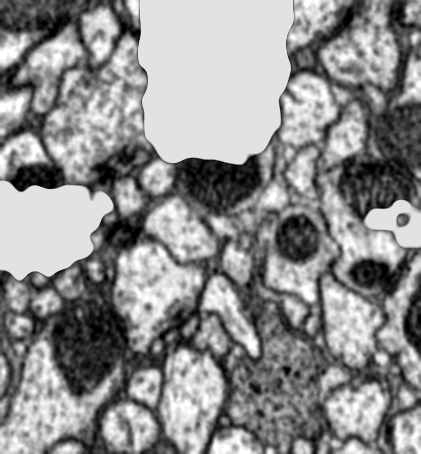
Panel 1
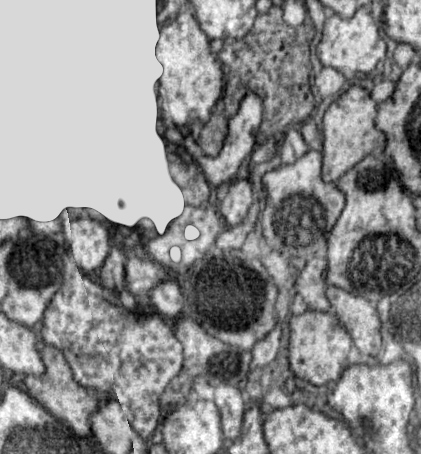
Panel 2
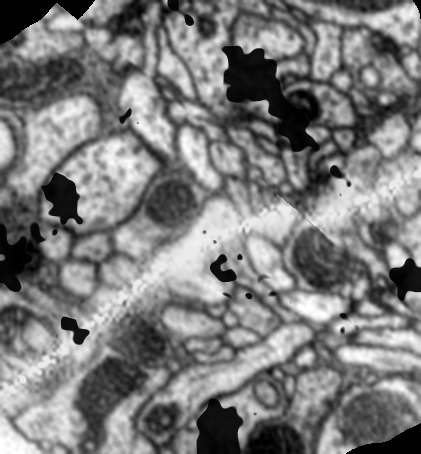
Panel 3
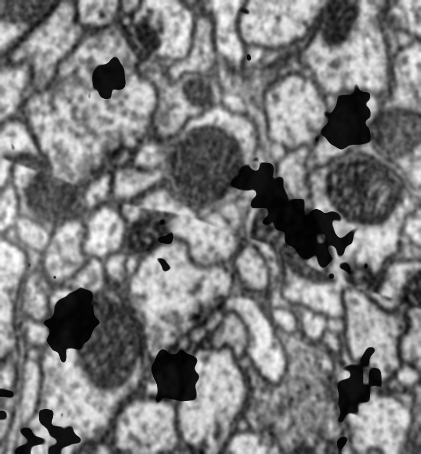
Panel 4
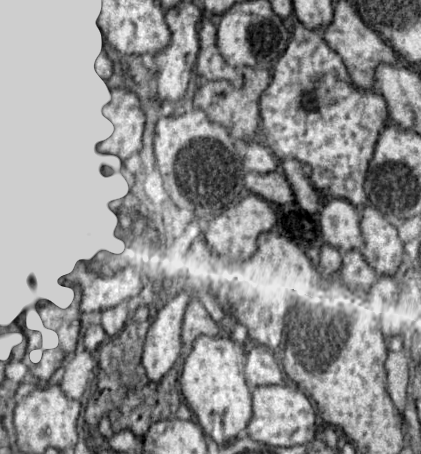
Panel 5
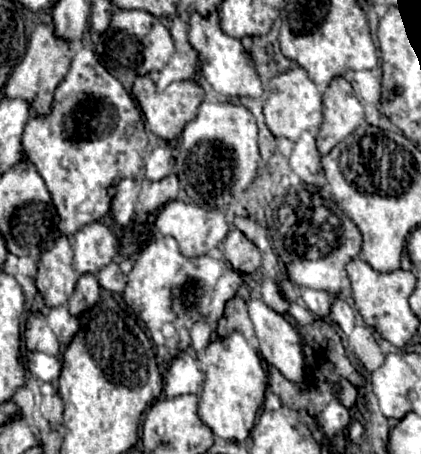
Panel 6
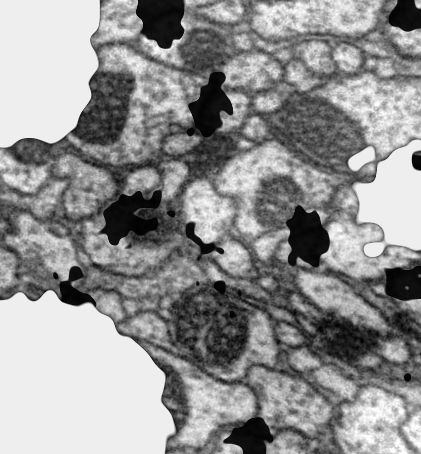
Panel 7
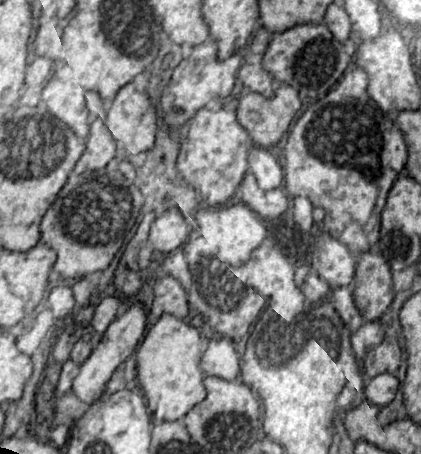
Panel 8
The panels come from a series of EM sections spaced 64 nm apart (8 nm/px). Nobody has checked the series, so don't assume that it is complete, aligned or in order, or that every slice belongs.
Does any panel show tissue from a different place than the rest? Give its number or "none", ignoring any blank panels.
3

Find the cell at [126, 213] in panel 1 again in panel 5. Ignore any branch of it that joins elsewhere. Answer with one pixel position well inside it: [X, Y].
[273, 187]

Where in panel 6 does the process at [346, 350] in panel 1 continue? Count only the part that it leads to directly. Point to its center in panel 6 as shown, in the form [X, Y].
[382, 298]

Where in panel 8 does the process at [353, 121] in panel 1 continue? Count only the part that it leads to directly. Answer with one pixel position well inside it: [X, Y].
[63, 95]

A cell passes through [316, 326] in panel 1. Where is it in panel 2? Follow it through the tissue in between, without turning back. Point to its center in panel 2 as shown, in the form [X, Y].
[310, 133]

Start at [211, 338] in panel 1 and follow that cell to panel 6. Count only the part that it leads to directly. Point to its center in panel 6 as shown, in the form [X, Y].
[236, 317]

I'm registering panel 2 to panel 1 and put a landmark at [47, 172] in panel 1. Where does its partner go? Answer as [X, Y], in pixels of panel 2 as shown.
[45, 280]

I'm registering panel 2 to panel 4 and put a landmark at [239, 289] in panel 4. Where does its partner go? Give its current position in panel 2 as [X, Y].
[222, 182]

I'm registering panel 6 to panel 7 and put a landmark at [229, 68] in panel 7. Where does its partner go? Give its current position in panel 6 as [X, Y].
[52, 249]

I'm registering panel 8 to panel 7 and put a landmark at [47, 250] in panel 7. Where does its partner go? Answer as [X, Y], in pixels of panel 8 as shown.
[206, 77]

